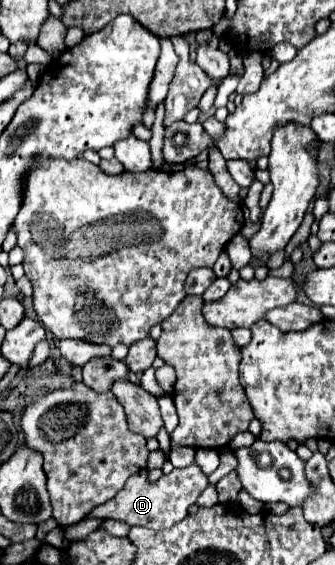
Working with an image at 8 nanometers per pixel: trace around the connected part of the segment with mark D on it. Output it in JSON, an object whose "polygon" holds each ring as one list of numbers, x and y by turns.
{"polygon":[[192,464,188,468,174,468,170,474,160,476,160,480,154,484,148,482,148,472,142,470,142,472,136,472,134,476,130,476,130,480,122,488,122,492,118,492,118,496,114,496,106,504,98,506,90,516,114,518,114,520,122,520,130,526,164,530,188,516,188,506,192,506,198,500,198,496,204,492,206,486,208,486,208,478,196,464]]}

